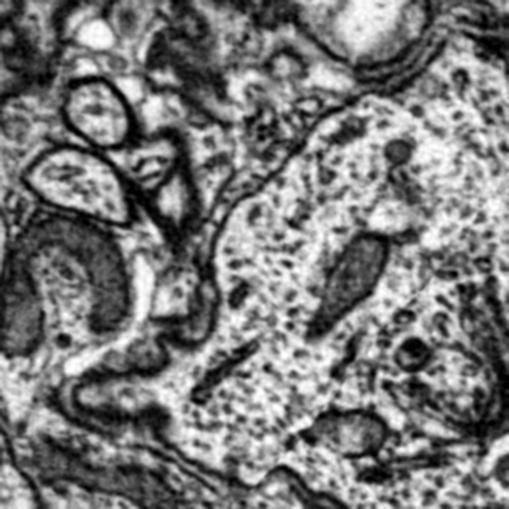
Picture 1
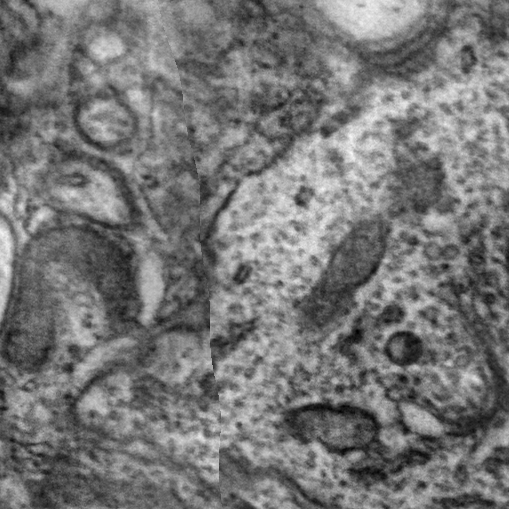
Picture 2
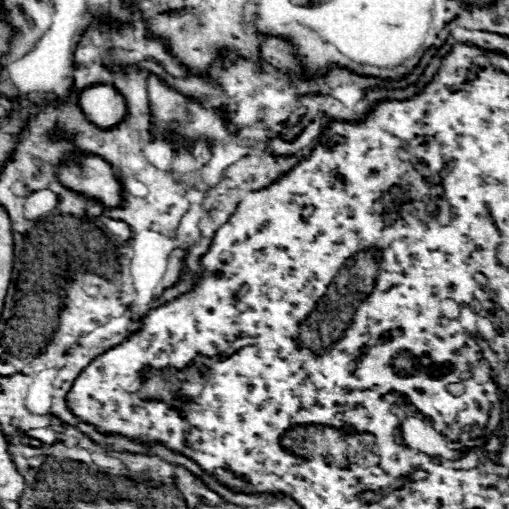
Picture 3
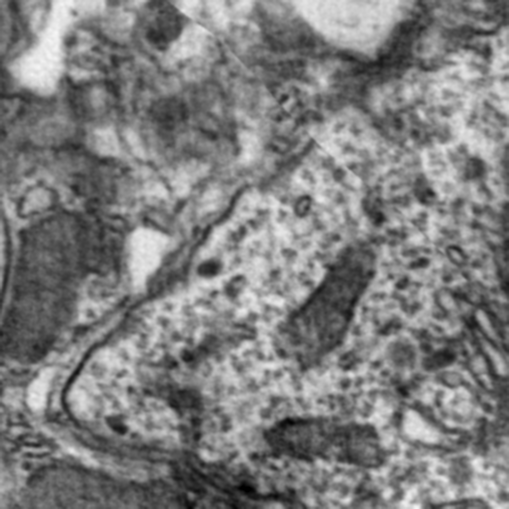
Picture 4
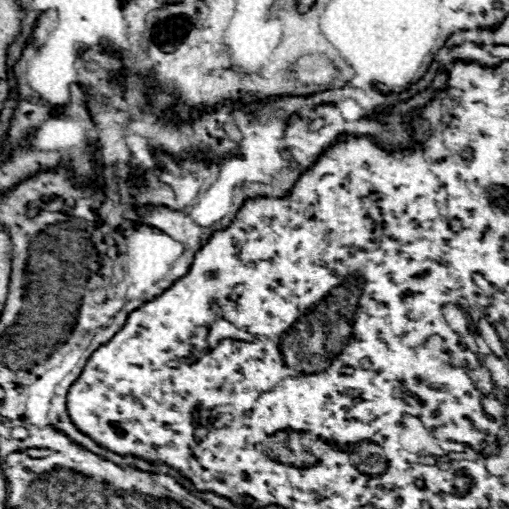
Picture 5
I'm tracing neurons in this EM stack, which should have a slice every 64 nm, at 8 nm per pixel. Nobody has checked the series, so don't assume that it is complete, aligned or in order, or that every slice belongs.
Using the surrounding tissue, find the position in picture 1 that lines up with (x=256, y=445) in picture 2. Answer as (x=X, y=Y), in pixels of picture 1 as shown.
(x=251, y=469)

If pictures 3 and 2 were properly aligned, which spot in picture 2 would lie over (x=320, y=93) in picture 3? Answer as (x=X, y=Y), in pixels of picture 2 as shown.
(x=318, y=77)

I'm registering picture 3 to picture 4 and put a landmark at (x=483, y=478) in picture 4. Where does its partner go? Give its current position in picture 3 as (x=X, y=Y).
(x=484, y=488)

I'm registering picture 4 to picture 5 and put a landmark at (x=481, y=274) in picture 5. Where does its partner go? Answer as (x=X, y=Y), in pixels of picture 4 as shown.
(x=456, y=249)

